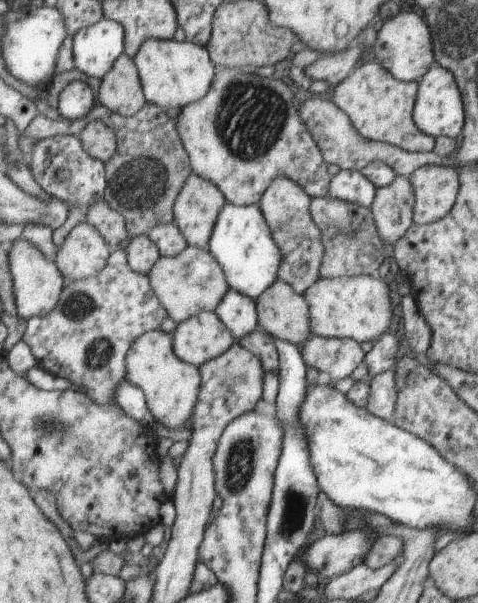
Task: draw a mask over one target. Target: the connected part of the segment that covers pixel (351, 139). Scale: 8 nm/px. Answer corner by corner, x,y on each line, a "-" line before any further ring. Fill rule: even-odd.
319,98
307,99
301,104
300,115
306,129
310,130
315,140
315,145
324,154
324,161
337,166
341,171
358,171
370,162
384,162
388,164
396,175
404,177
423,165
451,165
458,171
456,158
438,157
432,150
426,153
404,151
402,148
389,143
373,142
364,139
357,129
351,124
349,117
332,103
332,101
320,100

